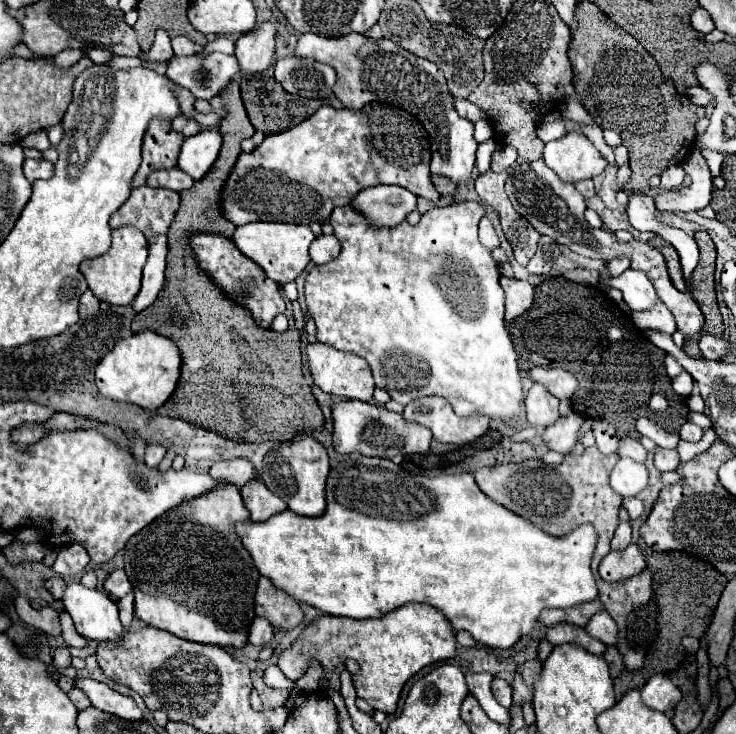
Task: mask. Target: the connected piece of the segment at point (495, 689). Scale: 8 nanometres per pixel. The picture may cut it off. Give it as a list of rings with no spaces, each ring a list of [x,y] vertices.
[[[494,678],[492,682],[492,694],[494,698],[504,706],[504,708],[510,708],[512,706],[512,686],[502,680],[502,678]]]

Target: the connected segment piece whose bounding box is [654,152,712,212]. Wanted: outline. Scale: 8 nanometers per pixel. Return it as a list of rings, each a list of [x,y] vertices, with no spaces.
[[[692,152],[686,162],[682,162],[684,170],[690,174],[692,184],[688,188],[670,190],[656,196],[656,208],[660,212],[690,212],[702,210],[712,200],[712,174],[702,156]]]

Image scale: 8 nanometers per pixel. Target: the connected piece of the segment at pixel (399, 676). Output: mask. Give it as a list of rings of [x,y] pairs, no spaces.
[[[408,604],[388,612],[384,618],[352,620],[326,614],[308,626],[292,648],[280,654],[278,666],[290,680],[296,682],[304,676],[310,660],[320,662],[328,670],[336,670],[342,666],[342,660],[354,658],[360,664],[360,674],[354,680],[358,696],[364,698],[374,710],[394,714],[404,684],[416,672],[420,672],[424,666],[450,660],[454,656],[456,638],[446,616],[432,606]]]

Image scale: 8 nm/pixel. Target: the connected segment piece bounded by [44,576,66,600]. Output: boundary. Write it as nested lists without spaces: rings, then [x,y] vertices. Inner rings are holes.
[[[56,576],[56,578],[46,580],[46,584],[44,584],[44,586],[46,586],[46,590],[48,590],[48,592],[50,592],[50,594],[52,594],[56,600],[60,600],[62,590],[64,590],[64,584],[66,584],[66,582],[64,582],[62,578],[58,578],[58,576]]]

